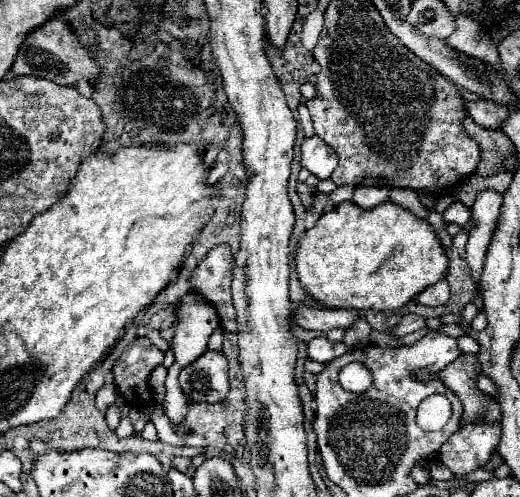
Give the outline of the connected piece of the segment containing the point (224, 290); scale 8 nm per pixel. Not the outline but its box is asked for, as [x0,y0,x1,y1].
[190,245,238,333]

